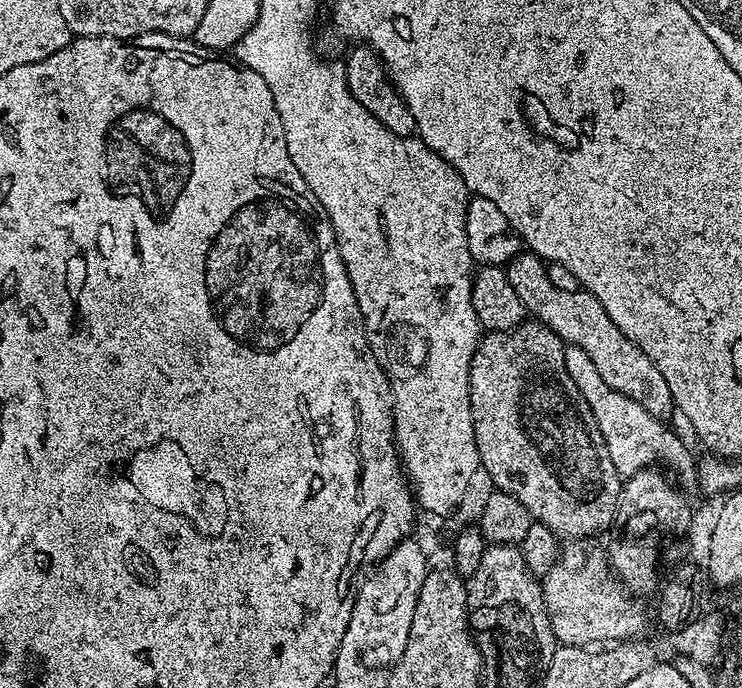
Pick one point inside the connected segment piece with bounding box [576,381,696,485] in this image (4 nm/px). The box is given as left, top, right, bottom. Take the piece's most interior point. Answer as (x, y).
(634, 436)

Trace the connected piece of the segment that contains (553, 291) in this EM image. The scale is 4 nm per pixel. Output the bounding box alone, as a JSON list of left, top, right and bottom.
[506,252,613,350]

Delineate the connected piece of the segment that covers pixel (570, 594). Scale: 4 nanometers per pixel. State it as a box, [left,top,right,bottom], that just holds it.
[540,546,646,647]

